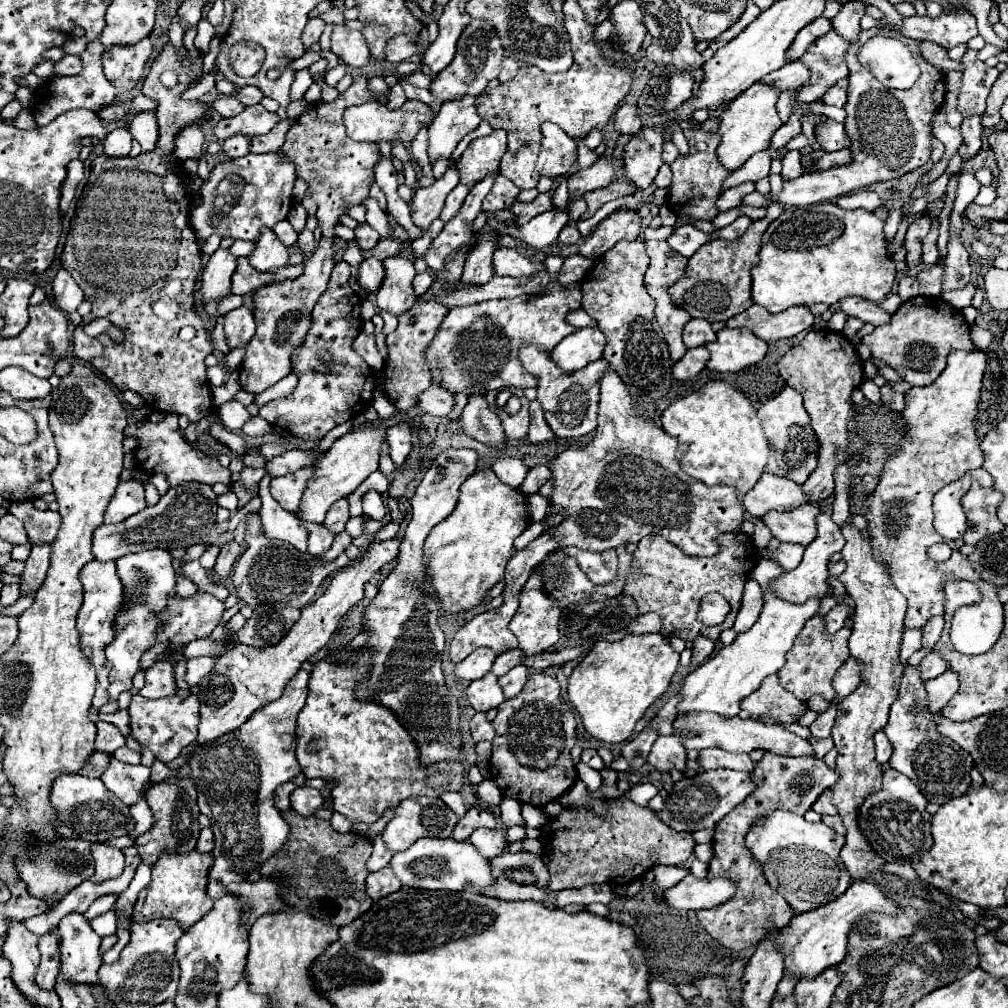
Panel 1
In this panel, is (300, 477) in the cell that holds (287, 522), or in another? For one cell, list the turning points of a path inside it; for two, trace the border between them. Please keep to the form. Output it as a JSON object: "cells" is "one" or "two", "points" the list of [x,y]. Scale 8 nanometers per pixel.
{"cells":"two","points":[[272,479],[270,492],[273,499],[283,509],[295,514]]}

